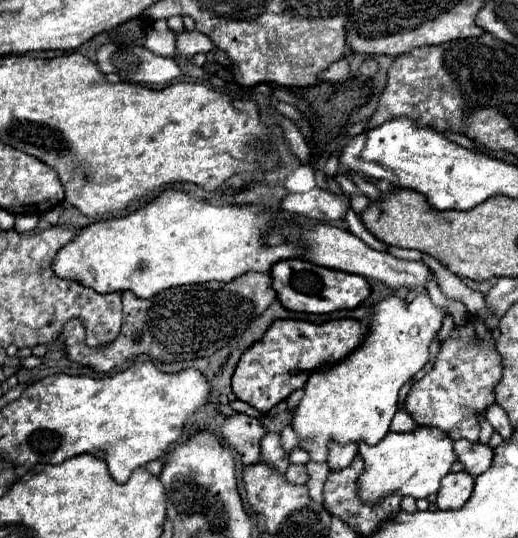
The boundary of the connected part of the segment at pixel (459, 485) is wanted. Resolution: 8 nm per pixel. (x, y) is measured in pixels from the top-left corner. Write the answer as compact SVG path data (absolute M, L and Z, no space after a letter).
M450 472L438 490L438 508L456 510L466 504L474 488L474 478L468 472Z

